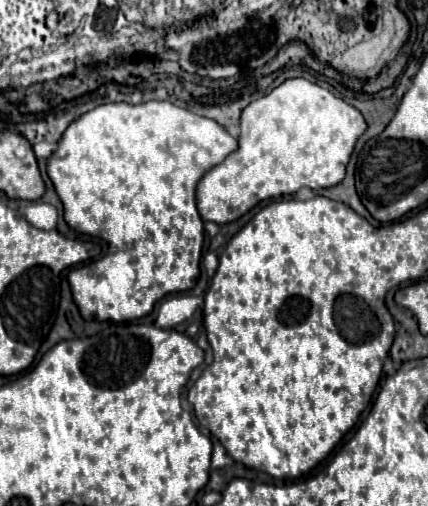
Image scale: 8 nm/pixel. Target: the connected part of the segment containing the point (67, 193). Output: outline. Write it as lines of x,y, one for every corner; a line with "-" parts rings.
151,100
151,102
143,102
143,104
127,104
127,102
115,102
115,104
101,104
89,112
85,112
83,116
75,118
67,130
61,134
55,152
49,156
47,162
47,174
55,186
55,192
59,196
59,200
63,202
63,218
65,222
75,228
81,234
89,234
89,236
101,236
107,246
109,252
100,259
83,263
75,267
75,270
69,272
67,280
73,292
73,300
81,312
81,316
85,320
113,320
113,322
127,322
127,320
135,320
135,318
143,318
147,316
155,302
165,298
167,294
175,294
175,292
185,292
191,290
195,286
195,280
199,278
199,260
201,260
201,246
203,246
203,220
197,212
195,206
195,188
197,182
201,180
201,176
213,168
215,164
221,164
233,150
237,150
237,140
233,136
229,136
225,132
223,126
219,126
215,120
205,118
205,116
197,116
185,108
179,108
171,102
159,102
159,100

